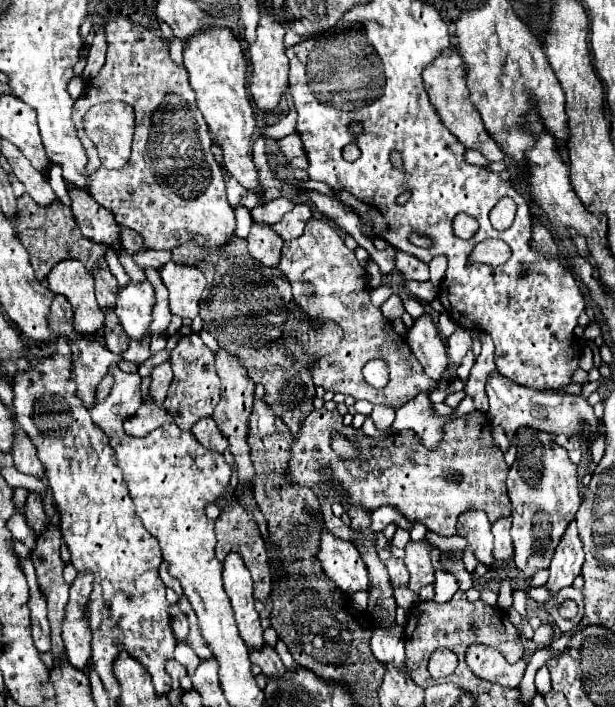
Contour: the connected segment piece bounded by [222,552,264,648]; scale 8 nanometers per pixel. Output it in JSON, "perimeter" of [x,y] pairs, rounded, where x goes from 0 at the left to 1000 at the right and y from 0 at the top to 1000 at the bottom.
{"perimeter":[[[371,781],[361,795],[361,818],[364,818],[364,835],[377,849],[380,871],[387,880],[390,900],[397,902],[403,917],[426,917],[426,885],[423,871],[413,860],[413,843],[410,843],[410,818],[400,806],[393,786],[384,781]]]}

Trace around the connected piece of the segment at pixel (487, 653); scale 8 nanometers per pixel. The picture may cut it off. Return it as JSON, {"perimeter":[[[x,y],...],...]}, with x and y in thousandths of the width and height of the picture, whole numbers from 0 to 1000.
{"perimeter":[[[764,911],[758,919],[761,945],[784,962],[839,973],[855,950],[855,931],[846,931],[839,939],[821,936],[818,926],[790,911]]]}

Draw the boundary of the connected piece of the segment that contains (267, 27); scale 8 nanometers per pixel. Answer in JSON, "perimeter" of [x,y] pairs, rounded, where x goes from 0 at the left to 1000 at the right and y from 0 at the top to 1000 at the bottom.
{"perimeter":[[[429,25],[420,34],[420,54],[403,68],[403,85],[407,85],[407,133],[423,153],[423,158],[439,158],[452,150],[459,130],[468,119],[468,82],[465,82],[465,65],[459,59],[462,40],[449,37],[439,25]]]}

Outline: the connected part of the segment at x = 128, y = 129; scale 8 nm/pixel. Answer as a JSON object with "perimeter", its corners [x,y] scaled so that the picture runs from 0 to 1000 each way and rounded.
{"perimeter":[[[169,144],[137,161],[137,184],[172,238],[198,238],[211,223],[218,156],[202,144]]]}

